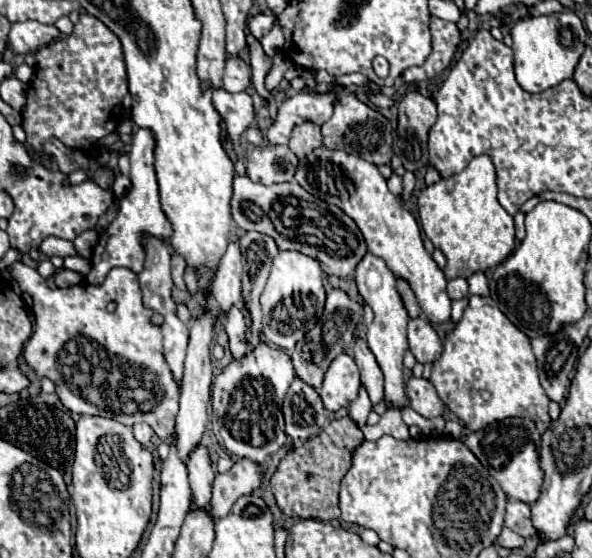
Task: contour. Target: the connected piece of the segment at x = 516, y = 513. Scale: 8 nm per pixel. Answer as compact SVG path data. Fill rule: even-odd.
M509 501L507 503L505 525L509 529L513 529L515 533L519 533L521 537L533 537L539 533L531 521L531 507L523 501Z

